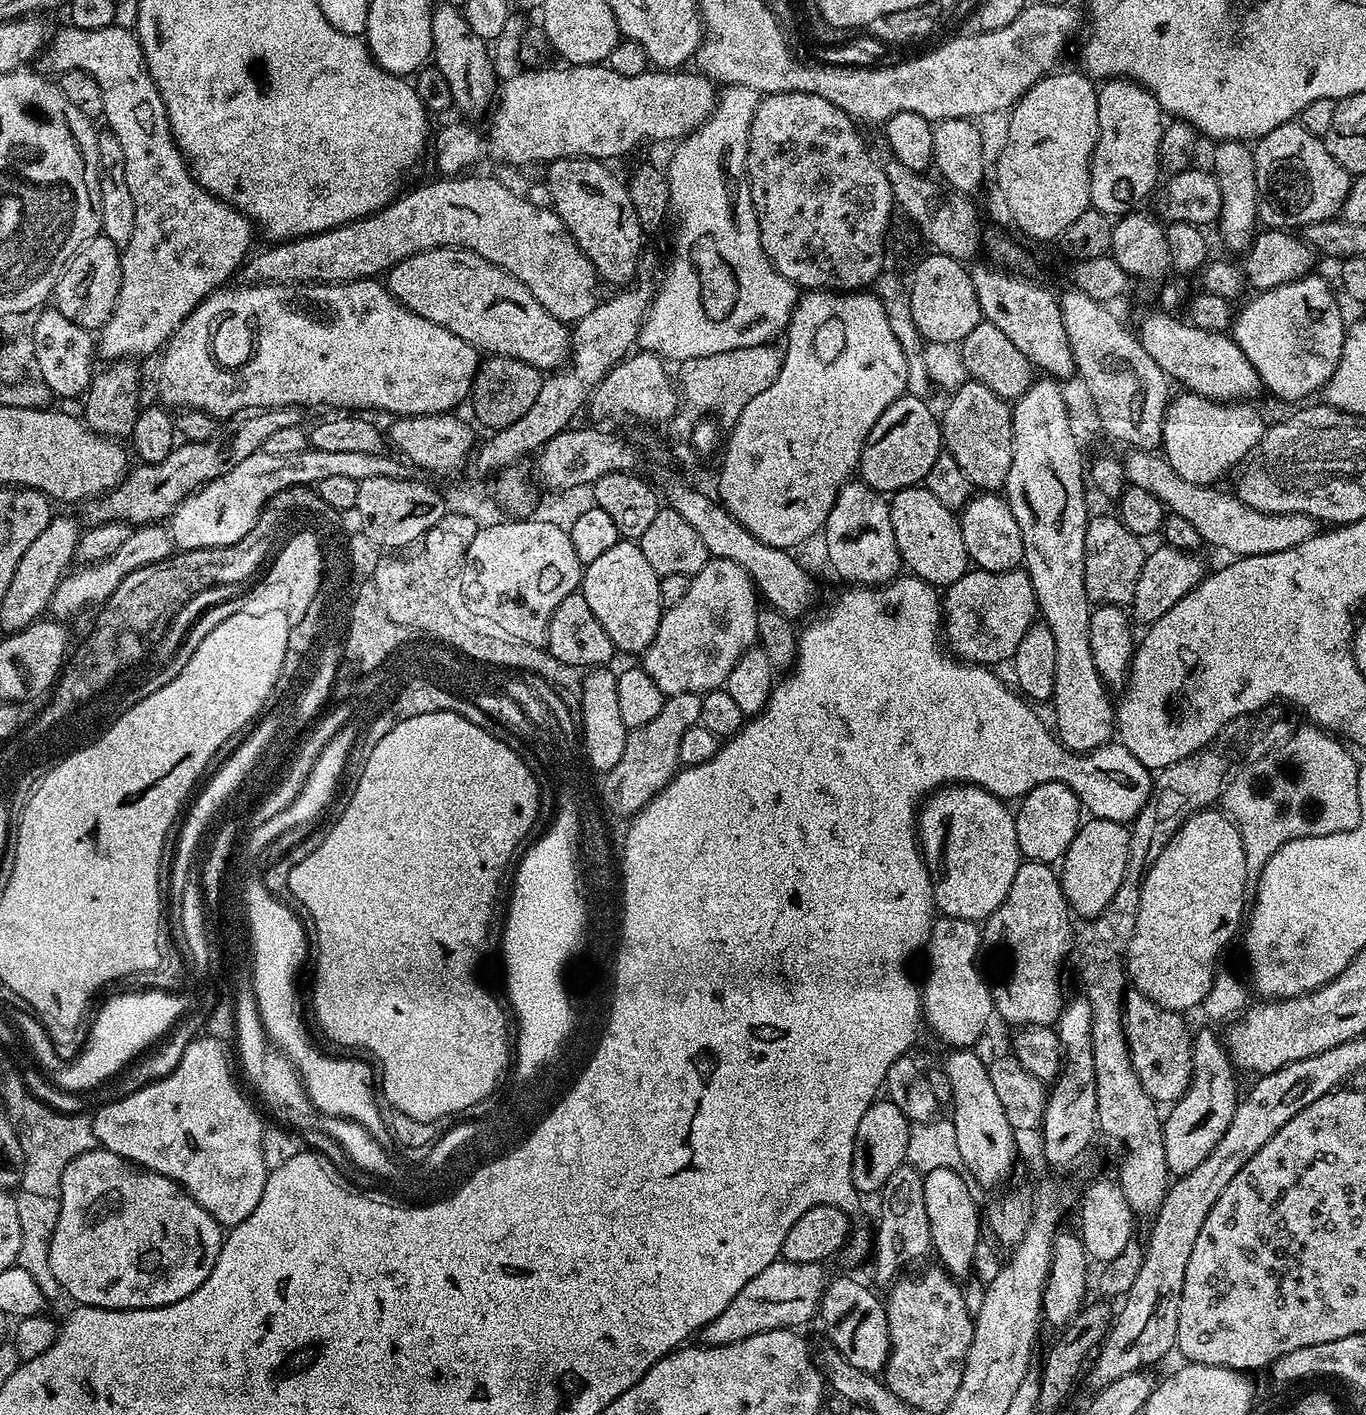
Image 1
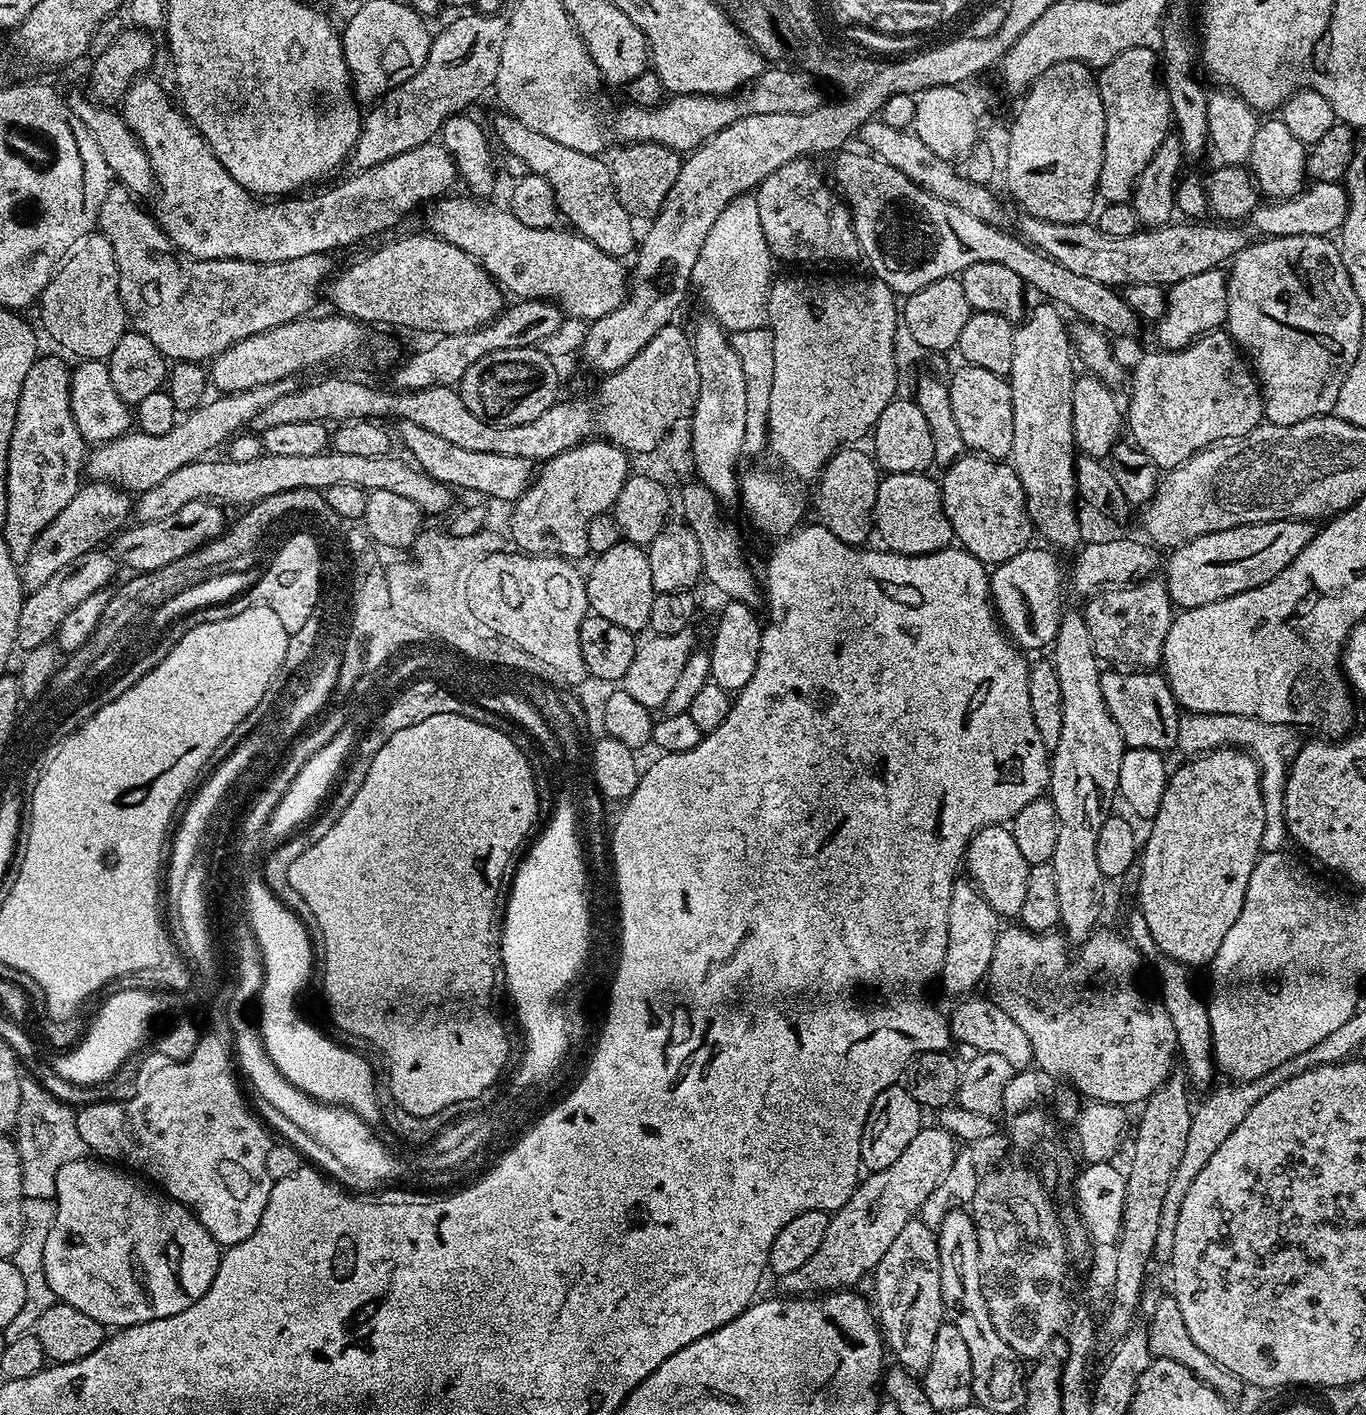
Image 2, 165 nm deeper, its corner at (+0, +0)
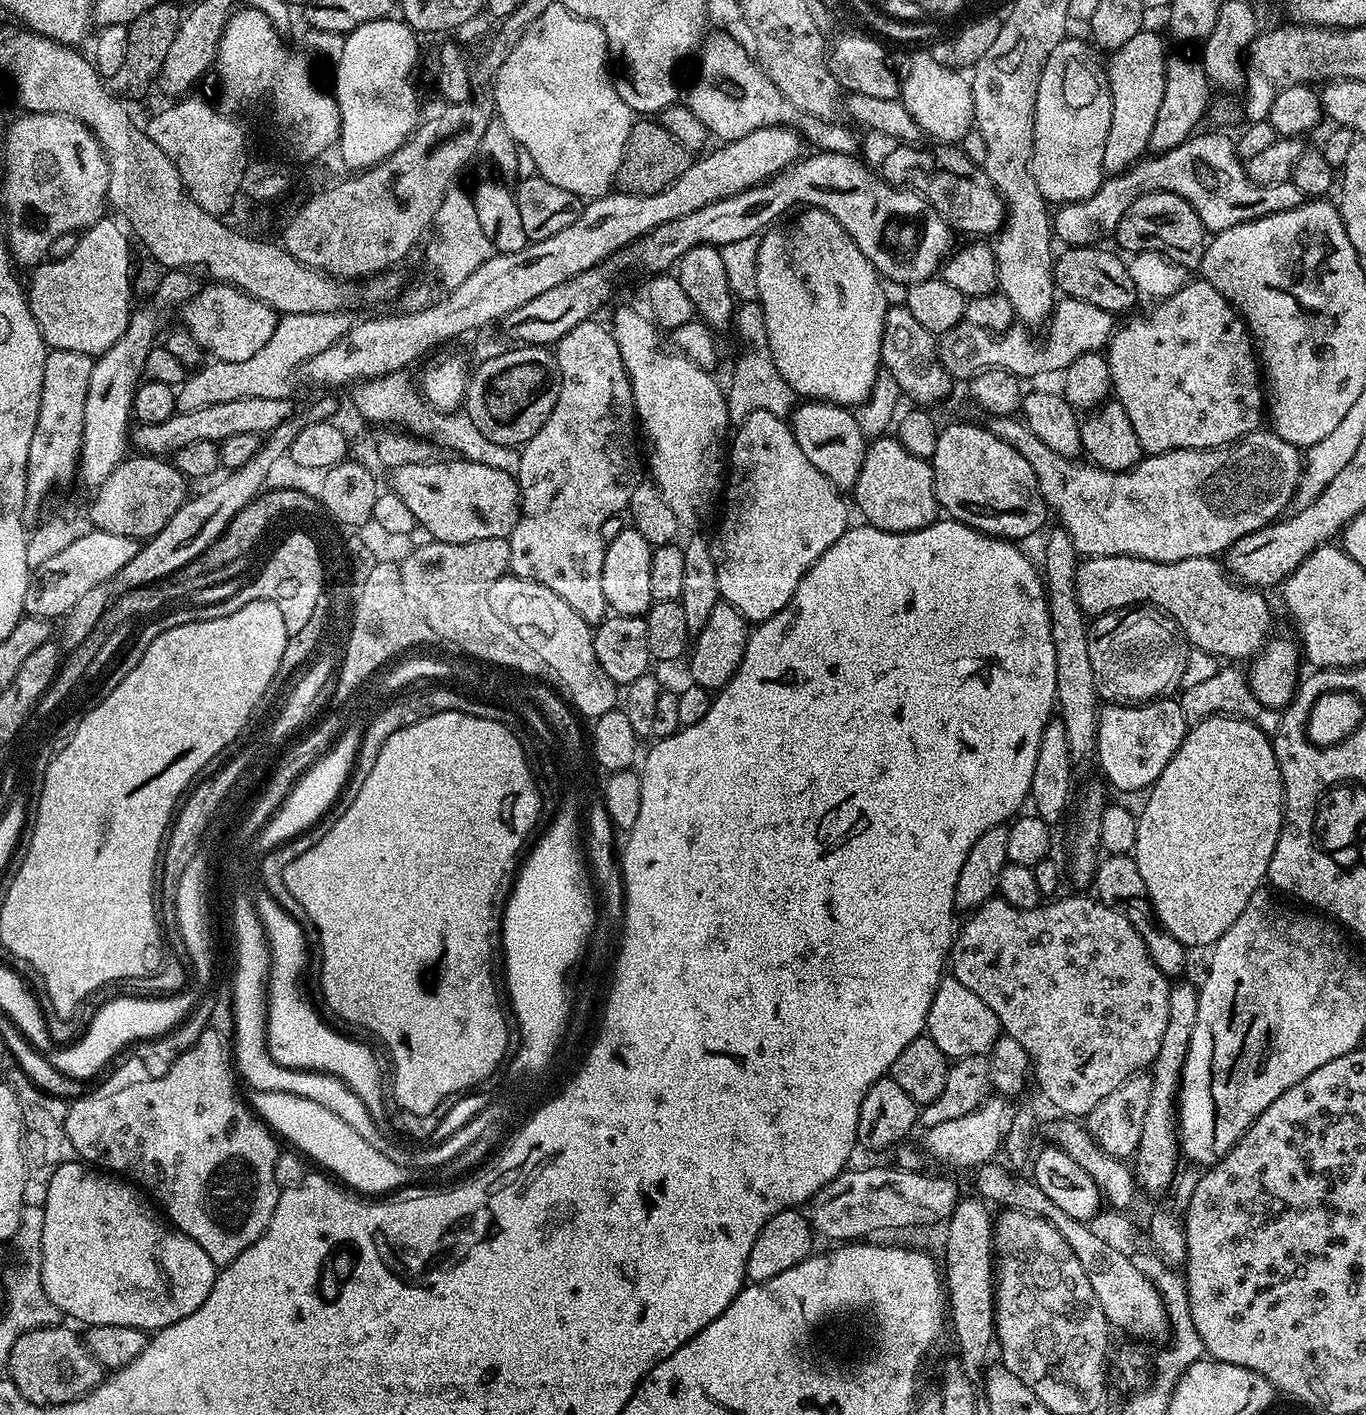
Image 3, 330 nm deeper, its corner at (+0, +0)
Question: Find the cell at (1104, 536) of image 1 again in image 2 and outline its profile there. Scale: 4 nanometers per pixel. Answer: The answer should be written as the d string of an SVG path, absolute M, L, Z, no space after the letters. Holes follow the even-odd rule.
M1145 578L1127 586L1108 586L1089 600L1092 601L1082 608L1082 615L1090 630L1090 642L1094 642L1097 660L1120 670L1152 670L1163 661L1166 634L1174 619L1174 605L1163 579Z

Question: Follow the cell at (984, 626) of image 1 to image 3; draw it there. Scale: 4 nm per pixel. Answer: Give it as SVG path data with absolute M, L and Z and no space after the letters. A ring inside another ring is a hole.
M1090 556L1076 569L1076 601L1085 617L1095 618L1119 608L1151 606L1168 617L1191 647L1193 644L1212 656L1221 656L1224 662L1247 661L1268 643L1268 631L1272 628L1272 608L1264 596L1267 595L1261 589L1237 583L1228 575L1223 563L1210 556L1186 558L1173 564L1133 556Z

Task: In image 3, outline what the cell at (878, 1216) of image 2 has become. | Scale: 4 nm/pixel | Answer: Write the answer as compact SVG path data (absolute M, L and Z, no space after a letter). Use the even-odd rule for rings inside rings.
M992 1096L983 1100L970 1114L962 1118L954 1118L950 1122L938 1122L938 1126L927 1129L928 1152L937 1156L944 1164L953 1164L956 1168L975 1170L981 1164L987 1164L993 1159L999 1144L1010 1133L1016 1113L1015 1107L1009 1099Z

